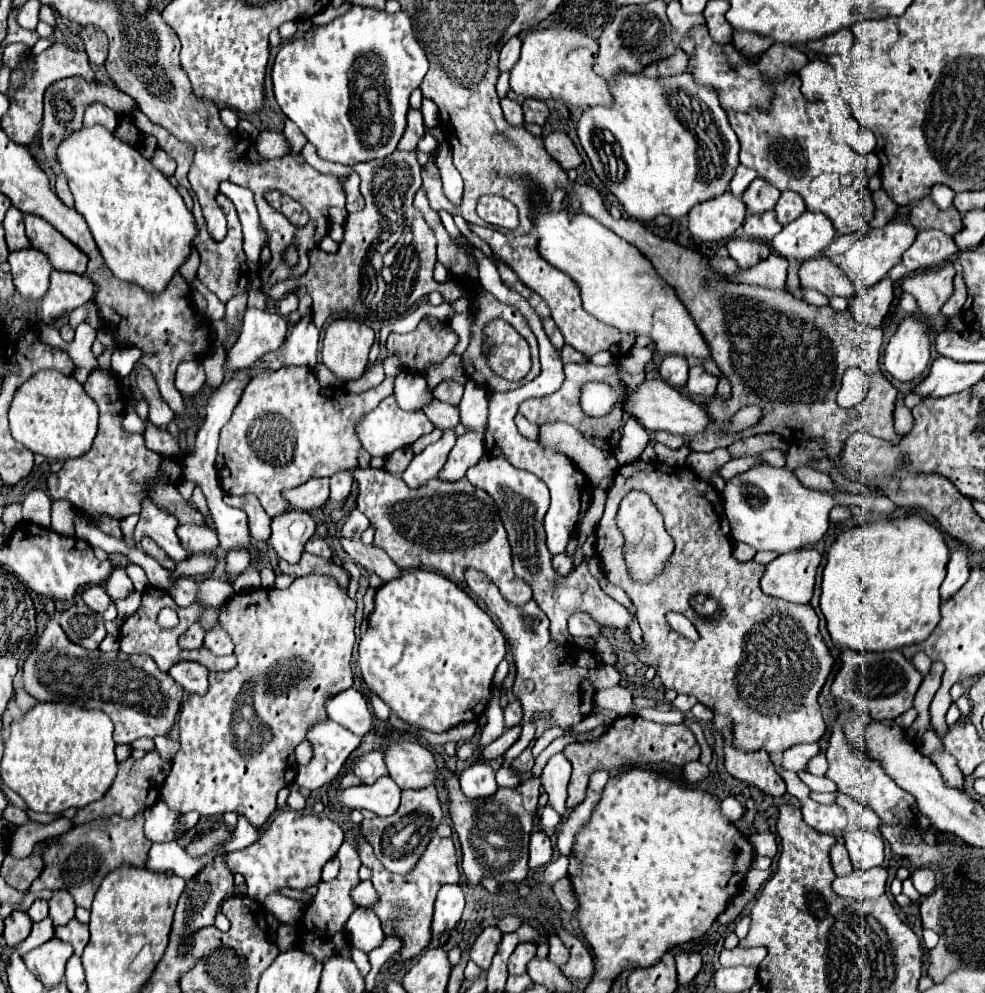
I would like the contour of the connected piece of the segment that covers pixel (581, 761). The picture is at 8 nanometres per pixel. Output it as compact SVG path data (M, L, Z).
M638 715L618 717L606 733L596 741L570 743L564 749L566 759L572 763L572 777L568 787L568 807L576 807L586 799L590 775L594 771L622 771L628 767L684 767L700 757L700 747L686 725L662 725L646 721Z

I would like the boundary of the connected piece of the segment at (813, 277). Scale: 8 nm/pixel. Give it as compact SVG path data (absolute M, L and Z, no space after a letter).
M828 257L802 261L798 269L798 277L802 287L816 289L828 297L840 295L840 297L852 299L856 291L856 287L852 287L852 281L844 275L844 271L836 267Z

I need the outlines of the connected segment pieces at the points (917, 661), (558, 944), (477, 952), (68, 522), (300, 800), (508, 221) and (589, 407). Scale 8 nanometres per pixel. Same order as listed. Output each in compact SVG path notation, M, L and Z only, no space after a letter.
M916 653L916 655L914 655L914 659L912 659L912 665L914 665L922 675L926 675L926 673L930 673L932 661L930 661L924 653Z
M550 935L550 941L548 941L548 945L550 945L550 955L548 955L548 961L552 961L556 967L564 967L566 963L568 963L568 949L564 947L564 943L560 941L560 937L558 935Z
M488 925L488 927L484 927L482 929L482 933L474 939L474 943L470 945L470 959L478 965L478 967L482 967L482 969L486 969L486 967L490 967L490 963L492 963L492 957L494 957L494 953L496 953L496 941L500 941L500 935L502 935L502 931L496 927L496 925Z
M52 501L52 531L58 535L74 535L74 507L70 501Z
M292 783L290 785L290 795L288 795L288 807L300 811L300 809L304 809L304 805L306 805L306 797L300 793L300 787L296 783Z
M496 195L480 197L478 215L496 227L514 229L518 225L518 209L508 199L500 199Z
M590 381L582 387L580 405L582 405L584 413L588 413L592 417L606 415L614 407L616 401L618 401L618 393L614 389L610 389L606 383Z

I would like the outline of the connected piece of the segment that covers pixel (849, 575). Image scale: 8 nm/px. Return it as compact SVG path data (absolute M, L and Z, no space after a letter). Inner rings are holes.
M910 515L904 519L882 519L853 527L843 532L828 551L828 563L822 575L820 609L826 617L826 627L832 643L844 649L856 649L858 652L892 651L906 645L922 643L934 633L940 621L940 597L942 601L950 599L968 581L968 575L968 553L964 549L958 549L950 555L942 533L920 517Z

